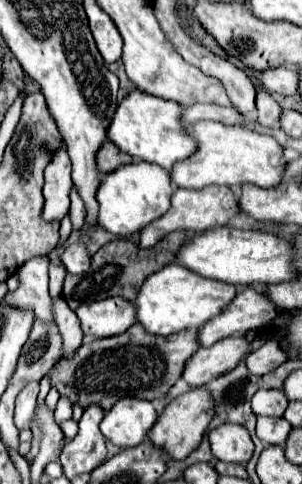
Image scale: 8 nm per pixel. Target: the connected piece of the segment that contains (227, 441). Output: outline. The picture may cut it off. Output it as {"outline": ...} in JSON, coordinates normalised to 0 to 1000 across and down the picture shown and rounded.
{"outline":[[[745,874],[738,882],[719,882],[692,895],[692,911],[705,940],[725,952],[818,961],[838,940],[838,911],[805,878]]]}

